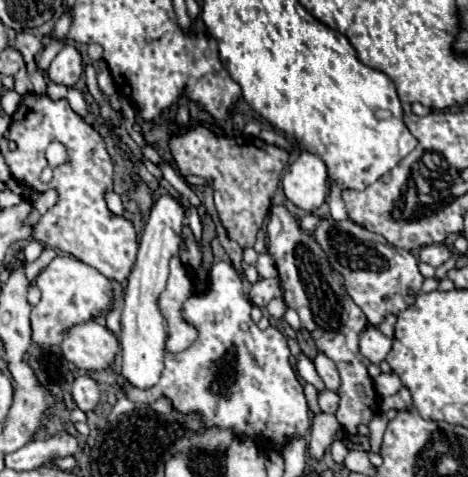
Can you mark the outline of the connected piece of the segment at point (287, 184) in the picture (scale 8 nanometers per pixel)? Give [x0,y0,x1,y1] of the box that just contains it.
[282,152,328,212]

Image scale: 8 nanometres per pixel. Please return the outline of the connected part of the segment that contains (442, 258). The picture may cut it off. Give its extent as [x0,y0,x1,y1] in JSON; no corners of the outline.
[418,244,450,268]

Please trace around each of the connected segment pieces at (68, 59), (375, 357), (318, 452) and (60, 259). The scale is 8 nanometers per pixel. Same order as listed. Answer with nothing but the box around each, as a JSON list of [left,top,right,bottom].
[[46,46,84,88],[360,326,392,364],[308,414,344,460],[30,256,114,346]]

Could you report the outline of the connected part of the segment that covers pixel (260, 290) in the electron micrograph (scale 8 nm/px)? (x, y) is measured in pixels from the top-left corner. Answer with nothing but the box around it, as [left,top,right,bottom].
[250,278,282,308]

